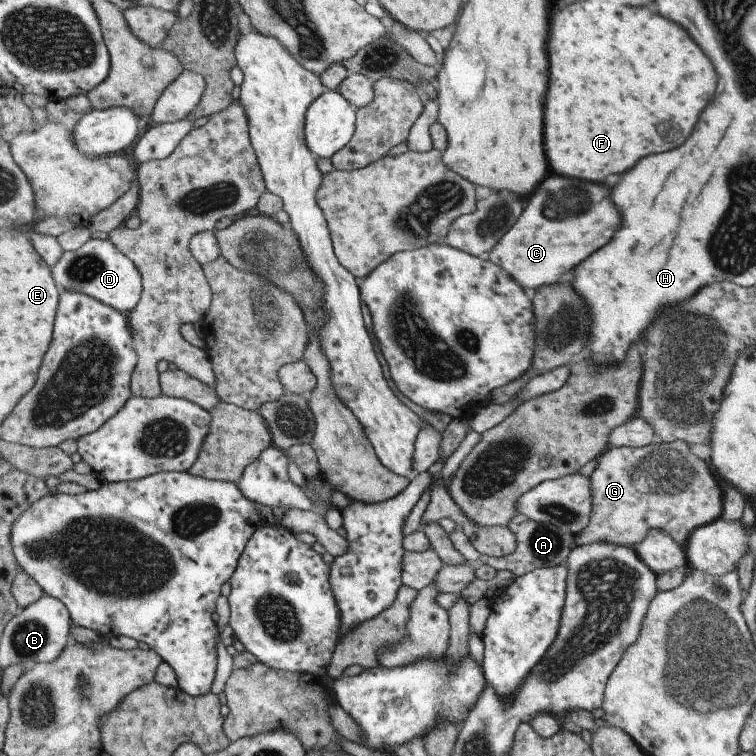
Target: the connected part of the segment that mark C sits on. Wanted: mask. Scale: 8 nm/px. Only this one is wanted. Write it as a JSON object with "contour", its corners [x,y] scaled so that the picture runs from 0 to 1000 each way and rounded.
{"contour":[[[729,230],[697,265],[684,296],[646,339],[653,348],[660,347],[660,352],[671,352],[677,366],[702,388],[702,381],[739,373],[745,362],[755,360],[787,331],[806,323],[821,302],[821,286],[819,272],[808,265],[808,254],[800,246]]]}

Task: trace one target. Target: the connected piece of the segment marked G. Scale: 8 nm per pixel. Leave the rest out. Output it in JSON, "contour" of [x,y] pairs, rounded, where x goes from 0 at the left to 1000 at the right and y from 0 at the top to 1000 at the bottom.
{"contour":[[[906,583],[864,585],[854,591],[808,590],[783,624],[786,668],[779,696],[762,708],[763,721],[807,717],[839,724],[860,701],[878,701],[907,722],[917,701],[954,677],[954,651],[931,608],[919,606]]]}

